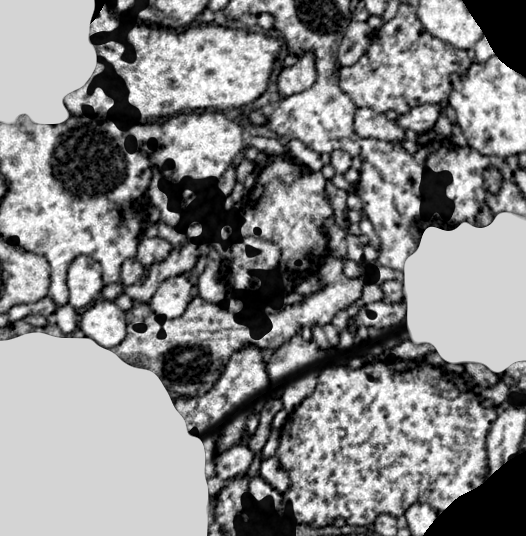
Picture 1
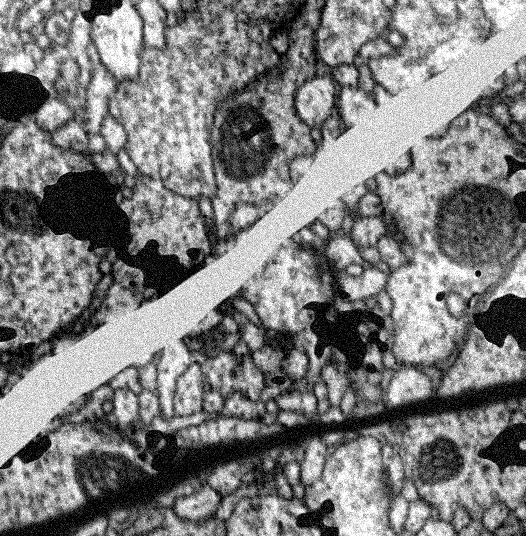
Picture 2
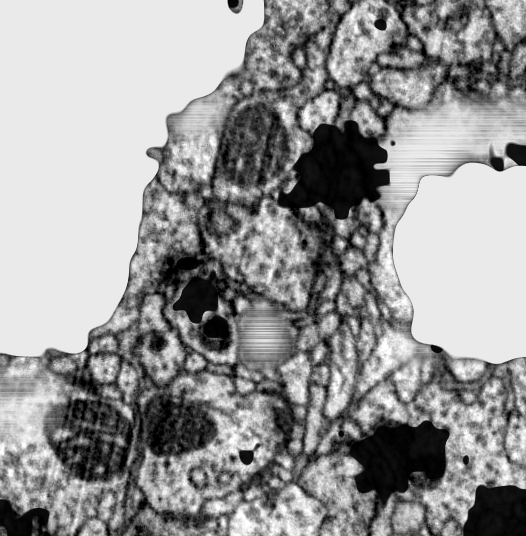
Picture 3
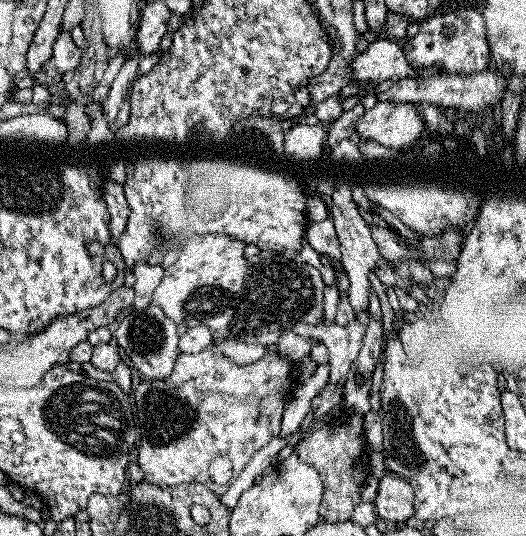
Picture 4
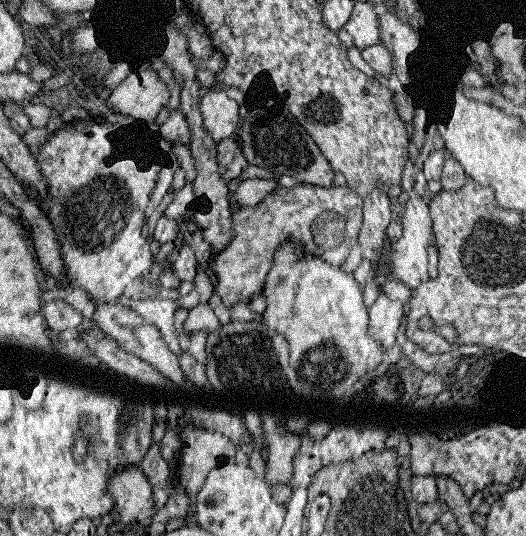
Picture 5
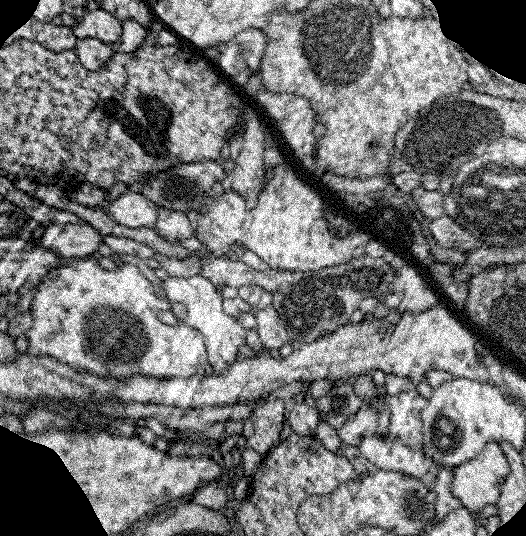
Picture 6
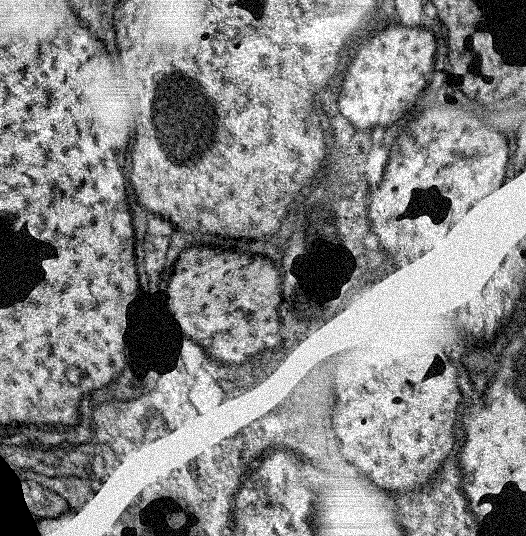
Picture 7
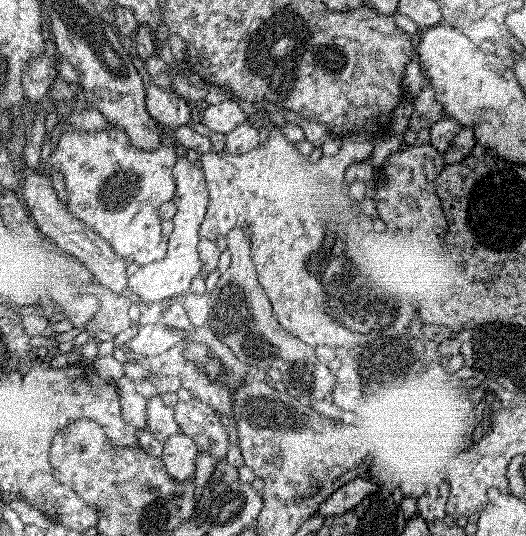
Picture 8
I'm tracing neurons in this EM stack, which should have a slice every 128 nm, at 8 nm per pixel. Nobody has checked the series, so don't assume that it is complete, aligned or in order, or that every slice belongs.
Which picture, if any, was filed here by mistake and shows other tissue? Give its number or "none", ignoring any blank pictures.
7

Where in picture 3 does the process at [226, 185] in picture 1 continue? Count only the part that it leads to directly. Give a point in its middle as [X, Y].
[366, 340]

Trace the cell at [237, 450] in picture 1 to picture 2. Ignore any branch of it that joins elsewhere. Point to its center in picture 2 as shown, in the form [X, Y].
[104, 87]

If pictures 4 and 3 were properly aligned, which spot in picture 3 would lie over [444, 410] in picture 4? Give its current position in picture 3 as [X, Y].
[445, 423]

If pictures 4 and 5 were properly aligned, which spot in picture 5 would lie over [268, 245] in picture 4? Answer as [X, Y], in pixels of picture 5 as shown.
[253, 310]

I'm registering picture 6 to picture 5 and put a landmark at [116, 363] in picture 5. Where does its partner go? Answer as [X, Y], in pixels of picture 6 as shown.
[251, 409]

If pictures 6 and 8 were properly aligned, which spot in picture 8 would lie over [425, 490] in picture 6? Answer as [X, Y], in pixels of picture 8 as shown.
[163, 528]

